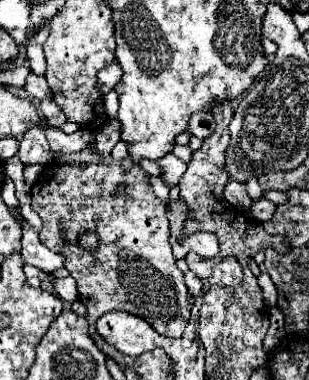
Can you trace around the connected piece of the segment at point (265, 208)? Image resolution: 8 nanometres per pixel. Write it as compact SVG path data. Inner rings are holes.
M263 198L263 200L259 200L259 202L253 204L253 216L255 216L259 222L267 222L267 220L273 218L275 208L277 208L277 206L275 206L273 202L269 202L267 198Z

